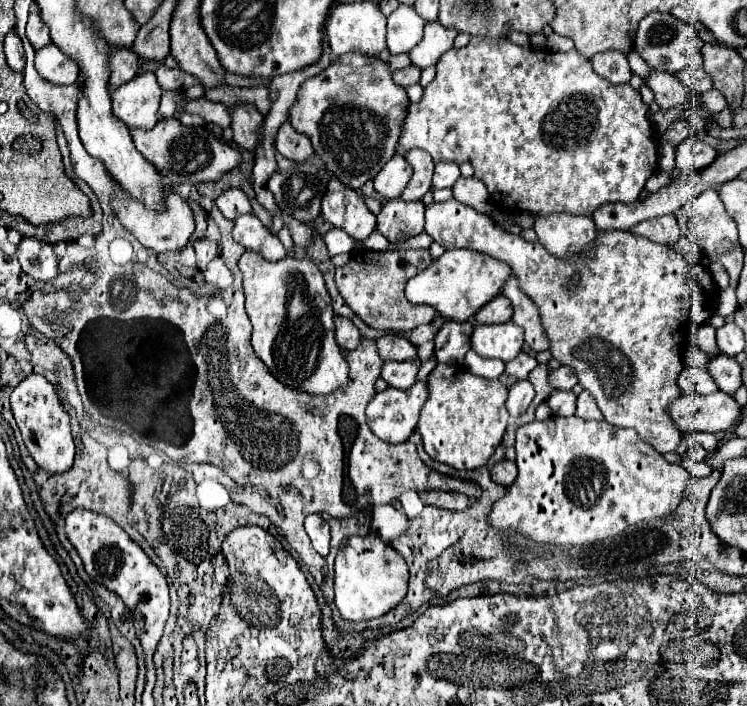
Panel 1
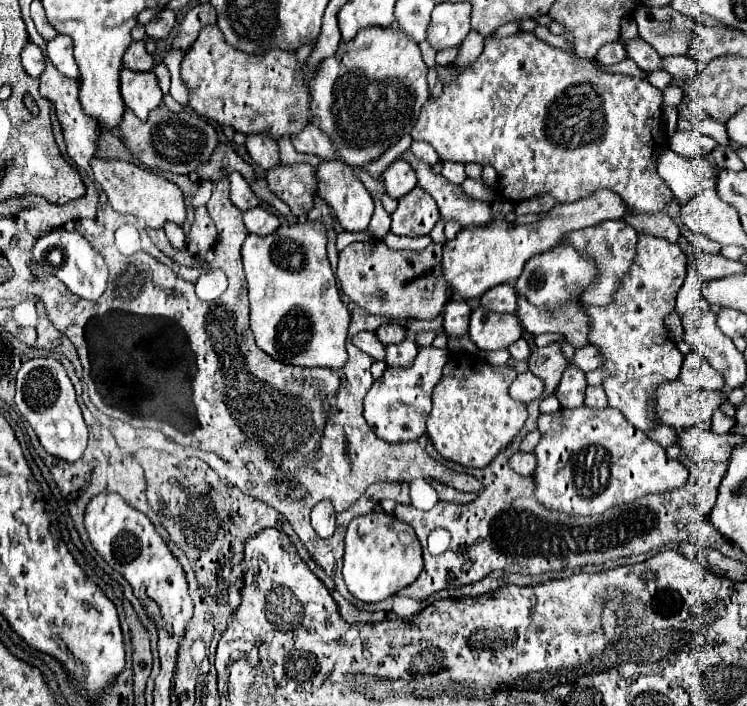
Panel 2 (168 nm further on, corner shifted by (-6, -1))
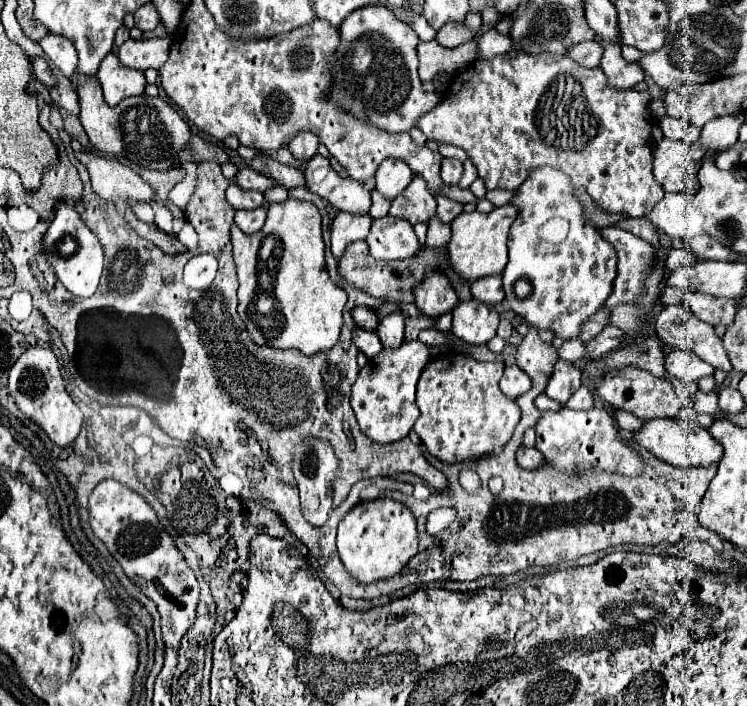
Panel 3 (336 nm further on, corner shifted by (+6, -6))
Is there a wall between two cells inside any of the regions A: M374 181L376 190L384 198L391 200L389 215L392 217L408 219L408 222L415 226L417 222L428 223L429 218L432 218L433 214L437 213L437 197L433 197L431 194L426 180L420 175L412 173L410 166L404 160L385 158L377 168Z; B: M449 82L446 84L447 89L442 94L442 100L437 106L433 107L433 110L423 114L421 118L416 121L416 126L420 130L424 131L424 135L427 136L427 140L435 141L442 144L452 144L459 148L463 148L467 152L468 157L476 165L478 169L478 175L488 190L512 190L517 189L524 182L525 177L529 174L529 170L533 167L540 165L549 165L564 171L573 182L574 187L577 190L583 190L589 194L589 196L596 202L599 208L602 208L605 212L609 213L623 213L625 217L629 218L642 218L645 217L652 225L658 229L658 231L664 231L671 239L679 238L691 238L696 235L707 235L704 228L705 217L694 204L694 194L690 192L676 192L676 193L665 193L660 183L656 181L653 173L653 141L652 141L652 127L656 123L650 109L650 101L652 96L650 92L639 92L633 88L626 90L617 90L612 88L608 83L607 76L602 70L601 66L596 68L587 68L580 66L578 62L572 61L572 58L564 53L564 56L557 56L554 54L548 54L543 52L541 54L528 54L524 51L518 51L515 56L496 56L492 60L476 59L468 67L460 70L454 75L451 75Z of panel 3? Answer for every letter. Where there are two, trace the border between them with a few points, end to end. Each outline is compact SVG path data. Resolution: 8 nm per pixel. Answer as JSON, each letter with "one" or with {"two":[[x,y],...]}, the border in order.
{"A":{"two":[[415,175],[404,189],[391,200]]},"B":{"two":[[664,192],[655,204],[645,216]]}}

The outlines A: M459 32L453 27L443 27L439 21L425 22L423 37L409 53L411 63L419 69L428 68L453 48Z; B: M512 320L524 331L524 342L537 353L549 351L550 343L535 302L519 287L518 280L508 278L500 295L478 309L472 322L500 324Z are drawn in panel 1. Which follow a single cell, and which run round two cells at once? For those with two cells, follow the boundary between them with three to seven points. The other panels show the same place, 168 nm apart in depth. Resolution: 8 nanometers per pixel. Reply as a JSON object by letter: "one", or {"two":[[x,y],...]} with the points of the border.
{"A":"one","B":{"two":[[501,294],[510,302],[512,309],[511,319]]}}

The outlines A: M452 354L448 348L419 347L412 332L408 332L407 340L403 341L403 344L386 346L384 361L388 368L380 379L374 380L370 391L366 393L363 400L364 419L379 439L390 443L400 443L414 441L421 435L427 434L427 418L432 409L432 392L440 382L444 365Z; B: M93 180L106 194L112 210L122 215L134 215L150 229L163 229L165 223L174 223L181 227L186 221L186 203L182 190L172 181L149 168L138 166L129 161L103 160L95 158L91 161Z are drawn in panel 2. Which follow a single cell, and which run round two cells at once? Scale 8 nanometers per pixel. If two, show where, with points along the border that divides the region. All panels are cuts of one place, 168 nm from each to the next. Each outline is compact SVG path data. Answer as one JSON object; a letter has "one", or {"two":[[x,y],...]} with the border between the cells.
{"A":{"two":[[419,347],[410,367],[388,368]]},"B":"one"}

